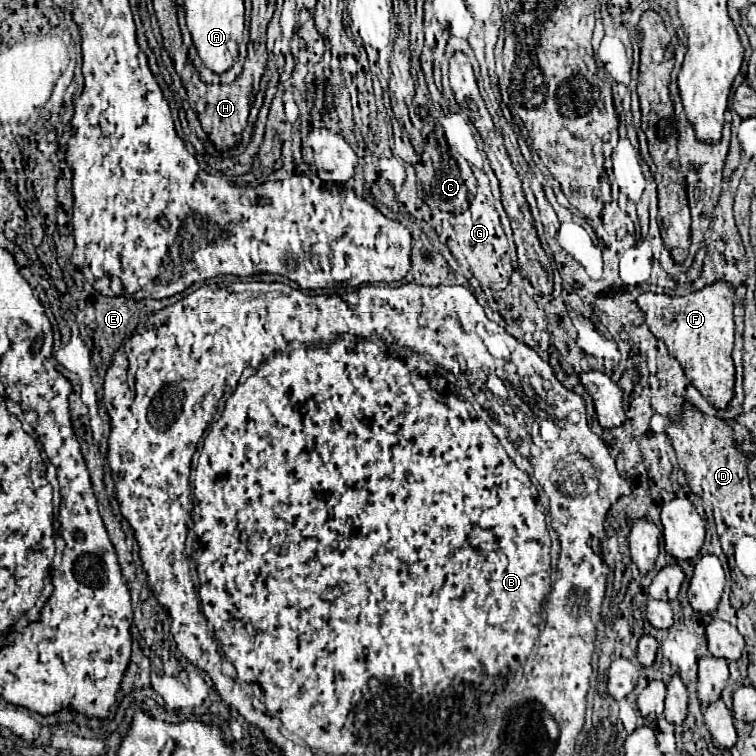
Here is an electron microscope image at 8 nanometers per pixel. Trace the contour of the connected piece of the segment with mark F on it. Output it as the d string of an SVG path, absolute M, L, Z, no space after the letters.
M715 282L701 292L683 298L651 296L651 292L637 298L637 306L643 310L645 324L651 334L667 346L669 354L681 364L685 376L701 392L701 396L721 410L725 410L735 396L735 366L731 360L735 334L733 296L735 294L727 282Z

